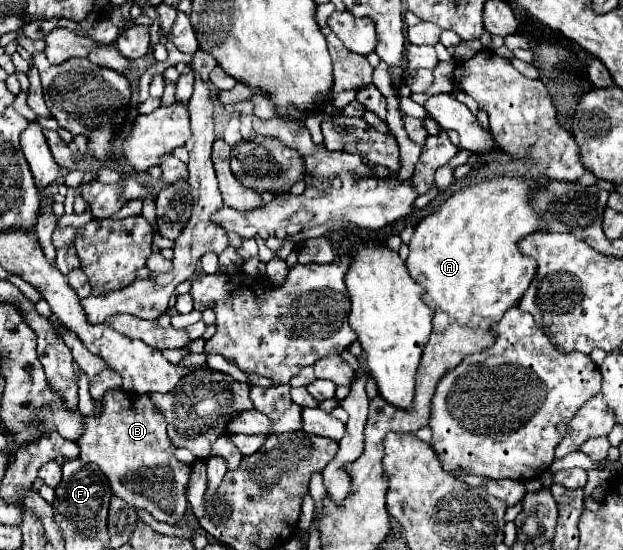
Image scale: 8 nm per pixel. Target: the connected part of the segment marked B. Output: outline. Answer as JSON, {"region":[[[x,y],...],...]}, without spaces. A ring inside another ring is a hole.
{"region":[[[109,389],[103,395],[103,415],[87,417],[87,429],[77,441],[81,447],[79,459],[95,463],[105,473],[113,495],[133,505],[147,509],[159,523],[177,525],[187,509],[187,481],[191,465],[175,457],[175,447],[167,435],[165,419],[151,403],[149,395],[133,395],[121,389]]]}

